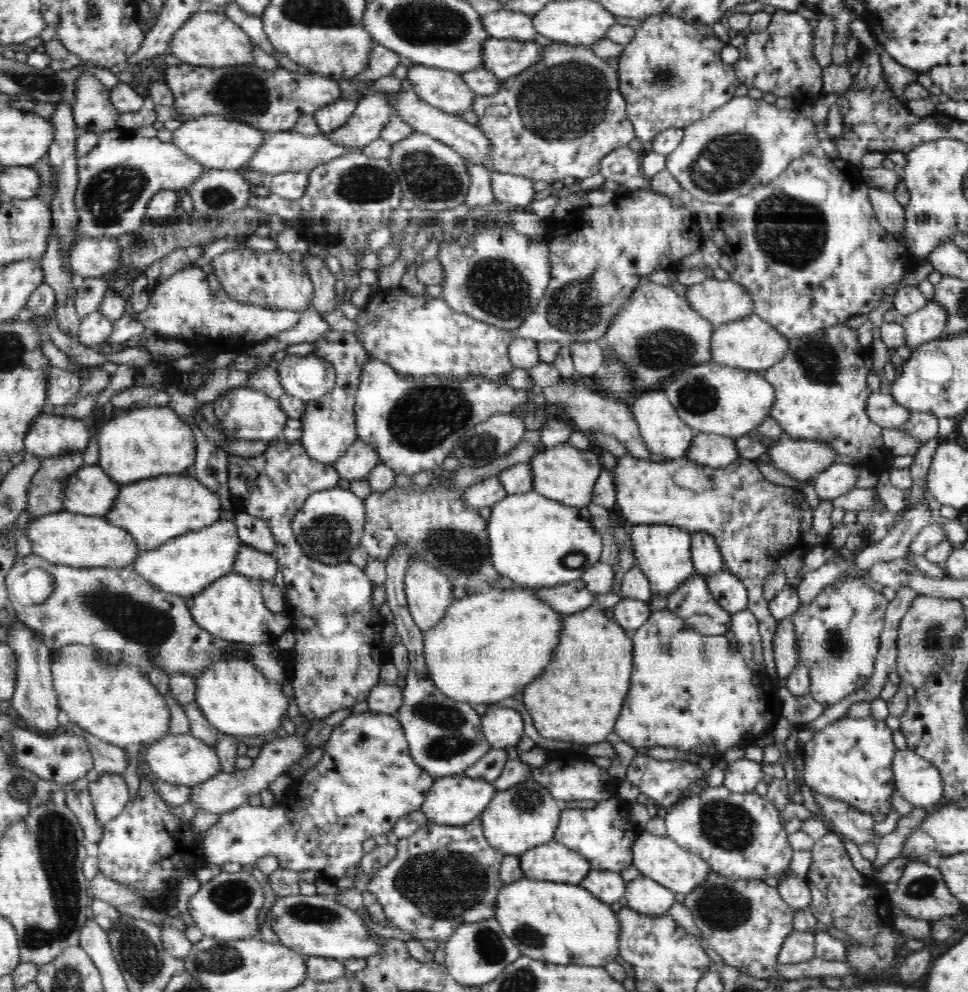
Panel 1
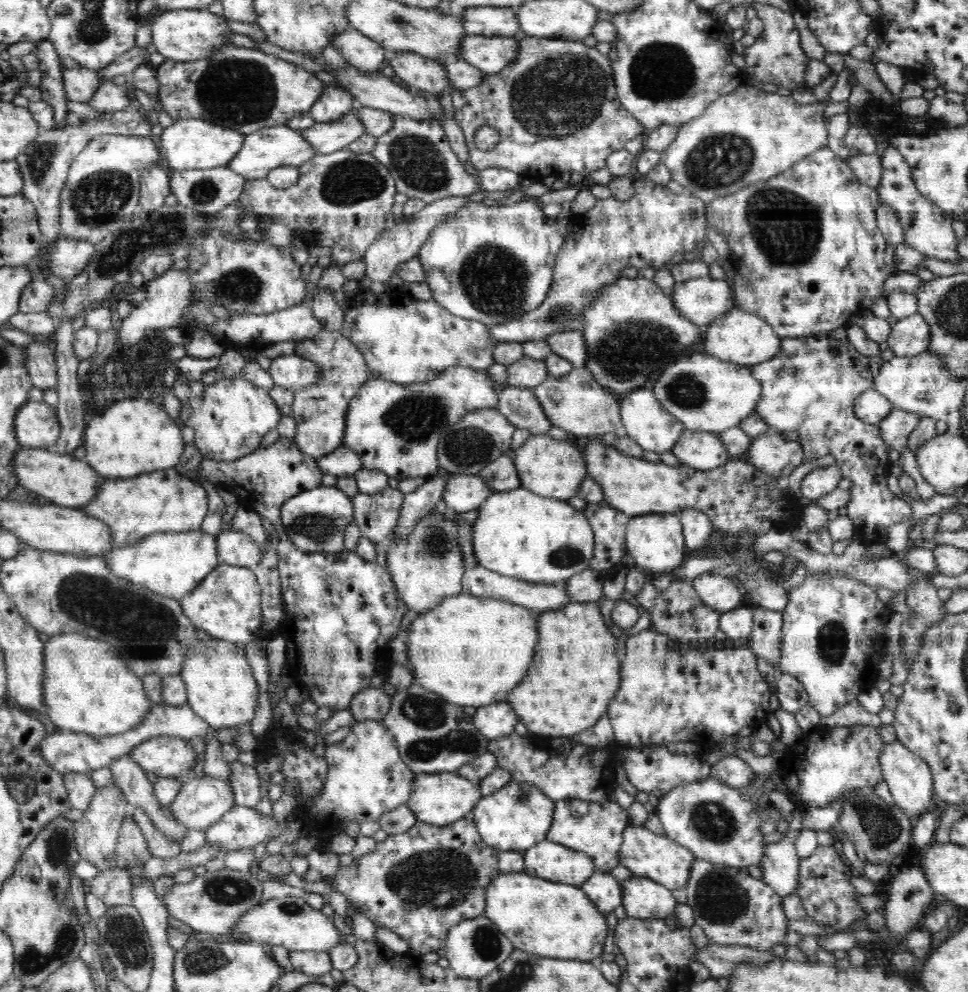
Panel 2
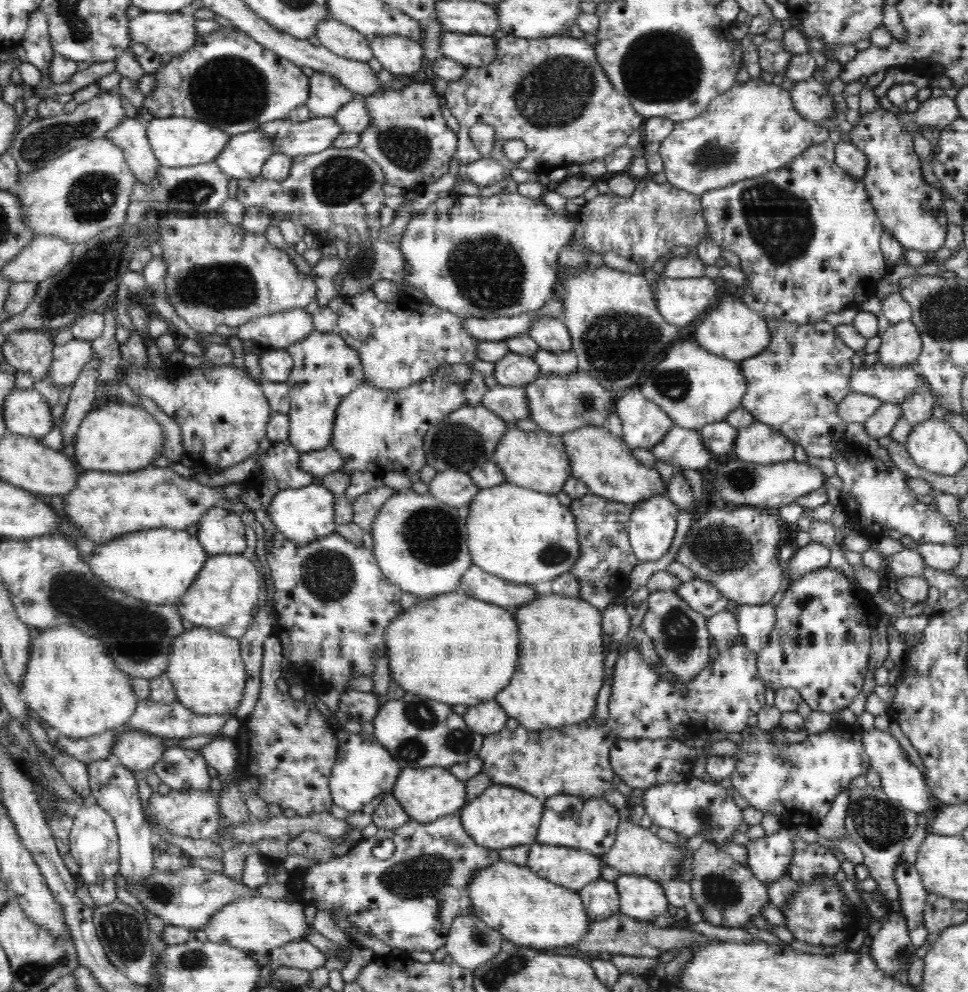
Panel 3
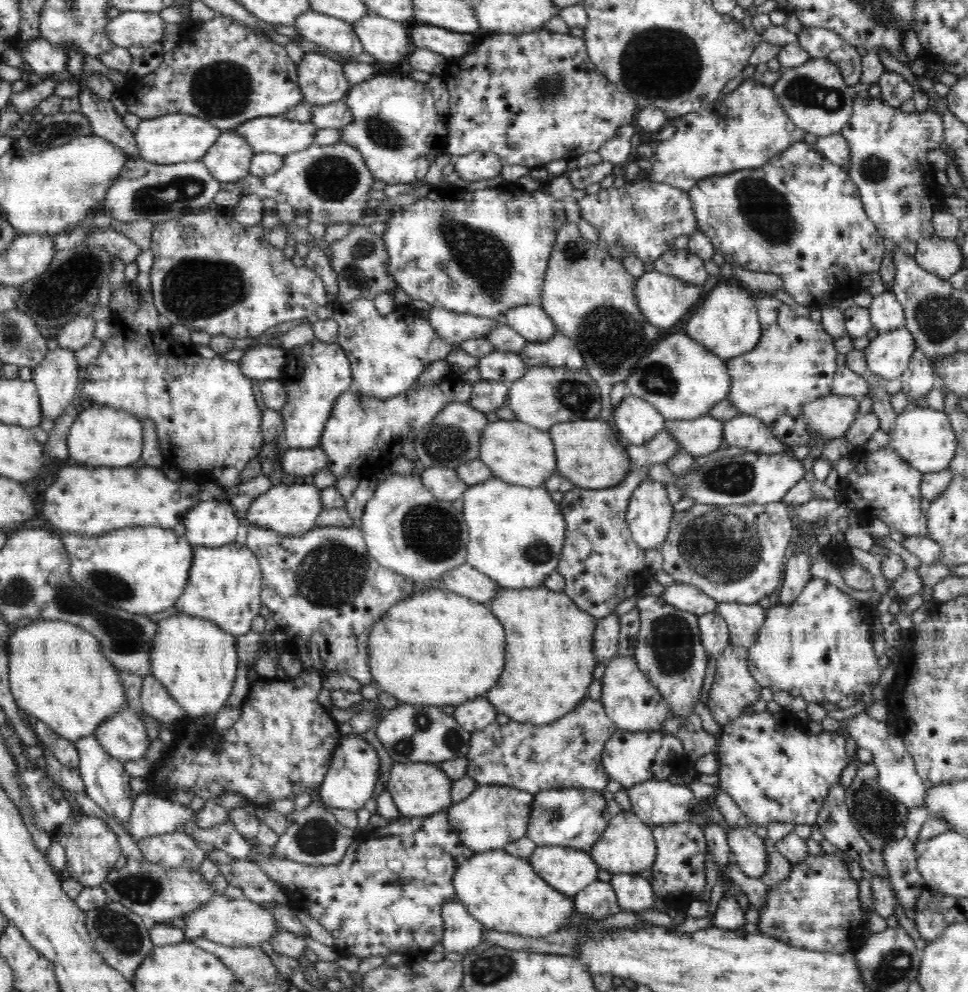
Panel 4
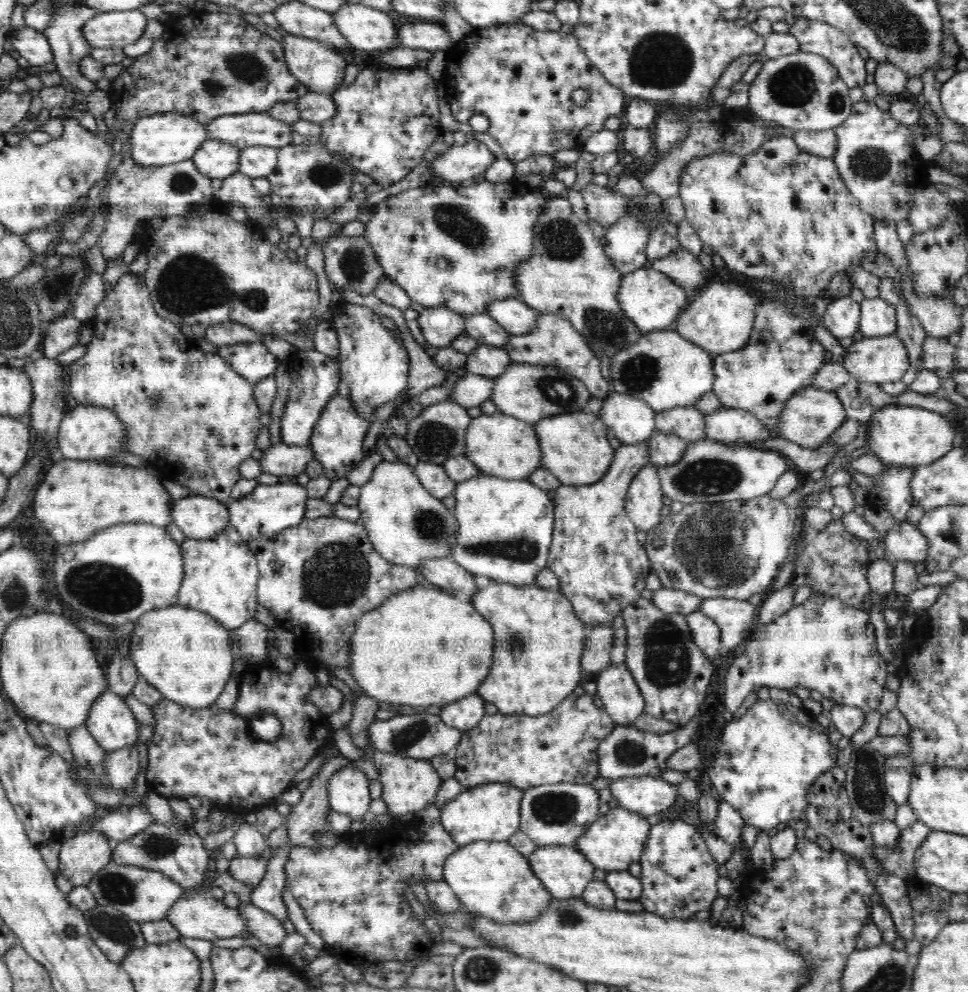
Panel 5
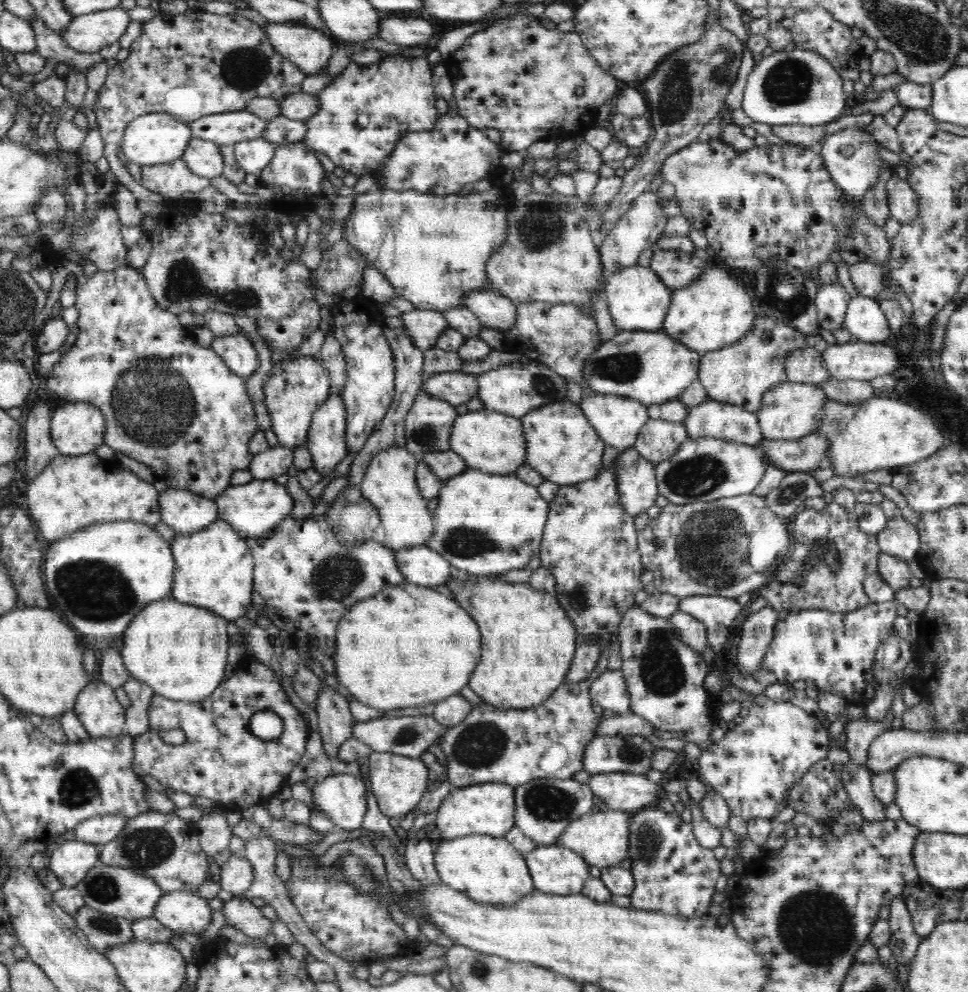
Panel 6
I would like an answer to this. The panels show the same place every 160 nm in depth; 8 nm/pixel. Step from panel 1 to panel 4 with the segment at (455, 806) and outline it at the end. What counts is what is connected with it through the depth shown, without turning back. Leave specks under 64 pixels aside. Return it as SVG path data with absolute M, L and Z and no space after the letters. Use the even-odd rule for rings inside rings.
M393 762L386 789L392 795L402 816L416 818L446 810L453 803L451 801L452 781L437 763Z

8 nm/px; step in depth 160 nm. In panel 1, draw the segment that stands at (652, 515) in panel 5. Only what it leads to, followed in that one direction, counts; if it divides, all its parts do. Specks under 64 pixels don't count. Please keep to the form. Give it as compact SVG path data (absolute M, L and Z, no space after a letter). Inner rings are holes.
M638 523L632 525L628 538L637 565L648 577L652 594L657 598L666 599L676 587L696 574L691 555L691 534L686 530L664 524Z

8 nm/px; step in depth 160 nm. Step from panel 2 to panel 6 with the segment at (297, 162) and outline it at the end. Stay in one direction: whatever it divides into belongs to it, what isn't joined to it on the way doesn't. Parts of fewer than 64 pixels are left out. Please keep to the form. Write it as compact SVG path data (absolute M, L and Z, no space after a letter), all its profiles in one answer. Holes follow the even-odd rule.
M191 138L181 159L194 174L211 179L222 175L222 155L219 145L215 142Z

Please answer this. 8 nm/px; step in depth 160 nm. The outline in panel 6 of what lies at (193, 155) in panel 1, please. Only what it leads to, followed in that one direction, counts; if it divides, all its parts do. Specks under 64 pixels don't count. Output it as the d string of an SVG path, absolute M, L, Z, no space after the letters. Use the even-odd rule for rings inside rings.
M150 113L131 120L120 141L122 150L130 162L150 166L181 158L191 138L190 127L184 121L179 121L168 113Z

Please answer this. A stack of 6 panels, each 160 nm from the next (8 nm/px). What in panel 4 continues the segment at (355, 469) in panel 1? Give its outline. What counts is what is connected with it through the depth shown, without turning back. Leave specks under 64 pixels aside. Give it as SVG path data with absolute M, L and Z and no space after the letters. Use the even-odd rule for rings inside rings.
M319 446L301 449L288 448L280 460L280 467L282 467L284 476L305 478L326 469L327 466L328 455Z

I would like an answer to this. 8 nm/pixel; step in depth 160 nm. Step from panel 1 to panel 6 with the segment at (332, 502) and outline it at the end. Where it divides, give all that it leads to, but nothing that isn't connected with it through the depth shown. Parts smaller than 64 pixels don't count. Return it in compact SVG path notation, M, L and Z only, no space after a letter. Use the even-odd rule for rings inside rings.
M272 478L266 480L252 479L241 485L227 486L217 497L213 498L220 519L231 524L240 537L254 539L265 537L279 527L282 520L290 517L294 501L288 489Z

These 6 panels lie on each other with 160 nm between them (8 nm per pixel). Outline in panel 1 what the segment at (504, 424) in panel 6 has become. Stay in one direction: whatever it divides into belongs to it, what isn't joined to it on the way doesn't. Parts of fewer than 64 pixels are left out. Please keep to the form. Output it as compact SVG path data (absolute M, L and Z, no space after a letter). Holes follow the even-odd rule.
M572 445L545 447L542 452L530 458L533 490L542 496L557 500L569 507L586 507L592 500L592 489L600 472L604 470L597 450L578 449Z

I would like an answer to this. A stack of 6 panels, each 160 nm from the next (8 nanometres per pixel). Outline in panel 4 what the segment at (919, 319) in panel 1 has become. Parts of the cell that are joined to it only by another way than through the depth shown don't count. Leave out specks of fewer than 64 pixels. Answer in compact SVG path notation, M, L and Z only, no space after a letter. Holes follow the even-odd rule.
M904 325L878 333L863 349L868 370L886 381L899 378L908 368L916 347L913 334Z

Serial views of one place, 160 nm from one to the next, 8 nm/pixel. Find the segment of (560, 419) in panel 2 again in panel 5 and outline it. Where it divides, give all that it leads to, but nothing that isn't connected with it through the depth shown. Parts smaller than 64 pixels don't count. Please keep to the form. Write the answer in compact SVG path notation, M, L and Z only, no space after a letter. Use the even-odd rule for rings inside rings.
M513 362L503 373L493 379L490 400L498 407L498 412L535 425L552 416L562 416L572 412L584 412L592 395L578 378L570 376L566 370L552 365L535 365Z

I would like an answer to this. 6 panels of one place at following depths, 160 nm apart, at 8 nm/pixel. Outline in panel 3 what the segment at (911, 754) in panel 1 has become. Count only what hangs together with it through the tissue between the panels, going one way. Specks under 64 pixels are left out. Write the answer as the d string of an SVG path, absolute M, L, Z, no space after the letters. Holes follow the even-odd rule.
M875 728L864 731L858 729L856 732L862 741L866 754L869 756L870 764L880 776L881 789L891 798L897 800L903 808L919 813L930 813L928 802L930 793L927 791L925 780L920 773L920 768L915 766L908 757L906 751L890 733Z

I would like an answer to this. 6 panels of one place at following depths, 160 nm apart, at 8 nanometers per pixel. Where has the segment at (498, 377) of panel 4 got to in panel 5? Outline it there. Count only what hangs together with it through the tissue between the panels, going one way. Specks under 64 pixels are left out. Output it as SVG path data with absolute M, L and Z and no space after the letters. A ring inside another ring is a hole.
M480 344L471 353L465 354L466 372L494 378L503 373L513 361L502 347Z

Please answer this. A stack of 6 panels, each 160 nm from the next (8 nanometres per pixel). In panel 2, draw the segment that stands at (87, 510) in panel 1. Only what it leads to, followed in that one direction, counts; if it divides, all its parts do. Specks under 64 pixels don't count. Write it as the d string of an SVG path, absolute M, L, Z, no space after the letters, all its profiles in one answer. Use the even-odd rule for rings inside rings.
M20 445L14 456L14 473L17 484L35 495L35 499L60 505L61 507L82 508L95 499L104 478L83 460L51 452L49 448L32 448Z

